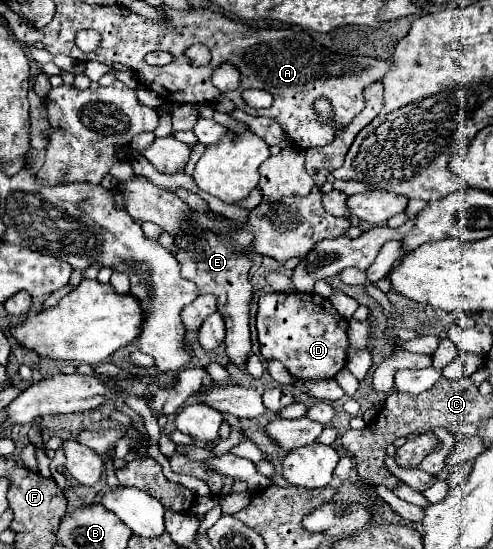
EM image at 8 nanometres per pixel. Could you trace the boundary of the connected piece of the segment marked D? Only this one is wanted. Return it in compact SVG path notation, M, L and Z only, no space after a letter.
M264 293L258 299L256 327L264 359L282 361L296 379L332 379L346 365L348 323L324 297L314 293Z

